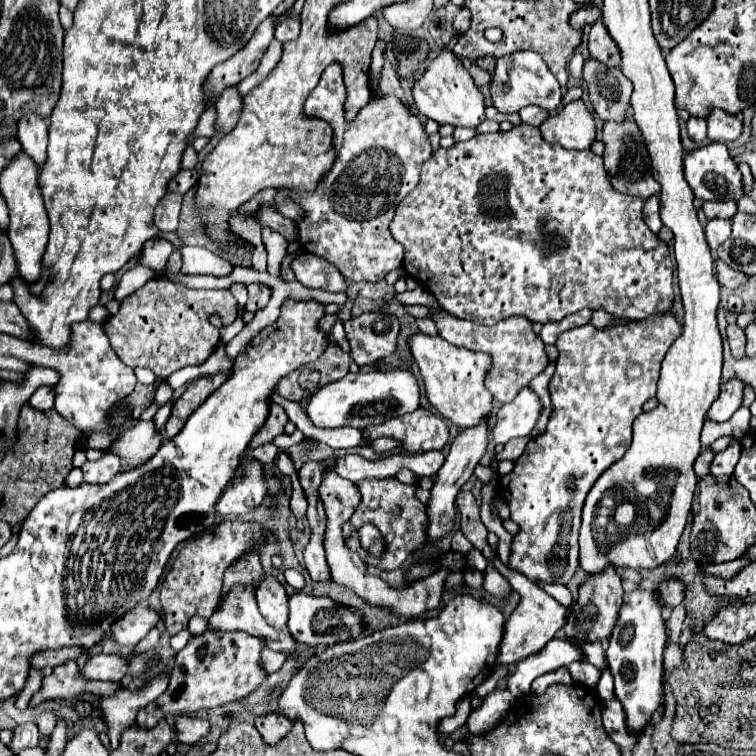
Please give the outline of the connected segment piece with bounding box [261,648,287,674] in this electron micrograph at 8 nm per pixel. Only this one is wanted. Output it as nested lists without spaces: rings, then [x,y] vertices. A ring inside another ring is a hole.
[[[263,650],[263,666],[265,666],[265,670],[271,674],[271,672],[275,672],[275,670],[279,670],[279,666],[287,660],[287,656],[281,652],[275,652],[275,650]]]

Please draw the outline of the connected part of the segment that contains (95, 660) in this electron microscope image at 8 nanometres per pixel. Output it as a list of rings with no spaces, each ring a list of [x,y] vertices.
[[[93,654],[79,674],[85,680],[121,682],[127,672],[129,672],[129,666],[123,656],[119,656],[119,654]]]

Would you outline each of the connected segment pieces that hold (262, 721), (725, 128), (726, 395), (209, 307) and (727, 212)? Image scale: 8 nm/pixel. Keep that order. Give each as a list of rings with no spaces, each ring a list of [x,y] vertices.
[[[269,712],[269,714],[263,714],[255,720],[255,728],[265,738],[265,742],[277,744],[291,730],[291,720],[285,718],[283,714]]]
[[[715,108],[713,112],[709,112],[707,118],[709,124],[709,140],[735,140],[741,134],[741,118],[735,114],[727,114],[725,110]]]
[[[727,380],[721,384],[721,394],[711,404],[707,416],[713,422],[725,422],[741,406],[741,400],[743,400],[743,382],[741,380]]]
[[[151,278],[145,286],[135,290],[131,296],[121,300],[121,308],[115,316],[111,316],[103,330],[111,340],[113,350],[125,362],[127,366],[143,366],[153,370],[157,376],[169,376],[175,370],[181,370],[191,364],[203,364],[211,352],[219,346],[219,328],[215,328],[209,318],[217,314],[221,318],[221,324],[231,324],[237,318],[237,300],[229,290],[189,290],[181,284],[173,284],[161,278]]]
[[[723,200],[723,202],[703,202],[703,212],[707,214],[707,218],[731,218],[737,212],[737,204],[731,200]]]

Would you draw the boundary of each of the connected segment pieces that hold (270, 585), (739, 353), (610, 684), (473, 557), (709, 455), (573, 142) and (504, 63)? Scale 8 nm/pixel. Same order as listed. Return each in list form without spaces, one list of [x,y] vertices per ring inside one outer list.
[[[263,574],[263,578],[257,582],[257,604],[267,620],[269,626],[273,628],[285,628],[287,626],[287,592],[279,584],[279,580],[273,574]]]
[[[731,324],[731,326],[727,326],[727,340],[731,346],[733,358],[737,358],[737,360],[743,358],[745,356],[745,332],[739,326]]]
[[[605,666],[603,676],[601,676],[596,685],[596,690],[603,700],[613,700],[615,698],[613,674],[611,674],[609,666]]]
[[[473,548],[470,553],[466,555],[469,567],[483,572],[487,567],[487,560],[476,548]]]
[[[705,448],[705,450],[699,454],[699,458],[695,460],[695,474],[697,474],[699,478],[705,478],[705,476],[709,474],[709,468],[711,468],[713,458],[715,458],[715,452],[713,452],[711,448]]]
[[[583,100],[563,106],[563,110],[549,116],[539,130],[547,142],[559,142],[569,150],[587,150],[595,140],[595,122]]]
[[[519,50],[519,52],[513,52],[511,56],[497,58],[497,66],[495,66],[489,86],[491,86],[493,106],[503,114],[519,112],[521,108],[529,104],[541,106],[545,110],[557,110],[561,104],[561,96],[563,96],[557,78],[551,74],[543,58],[531,50]]]

